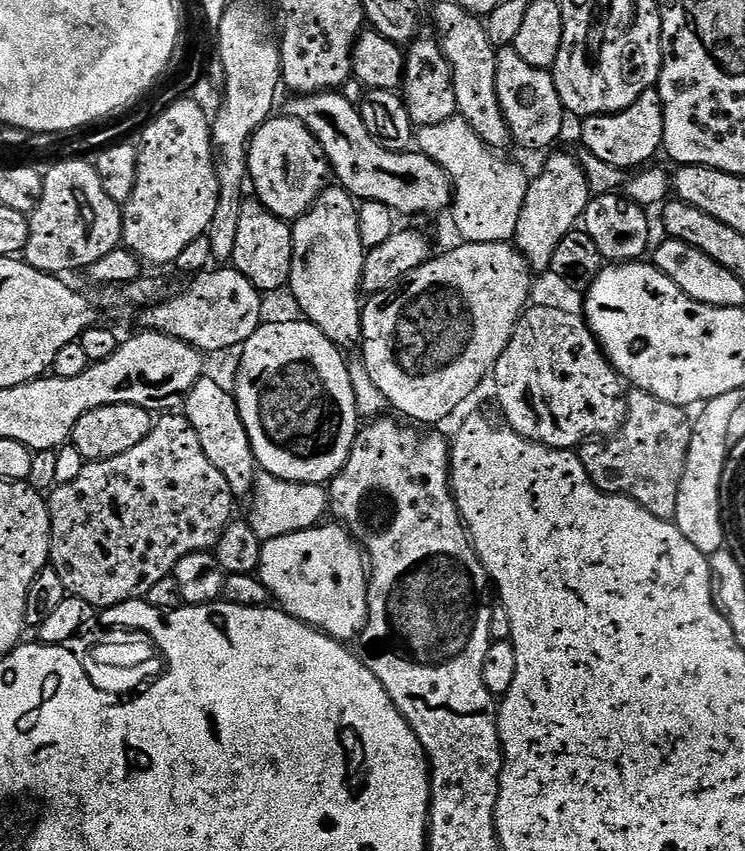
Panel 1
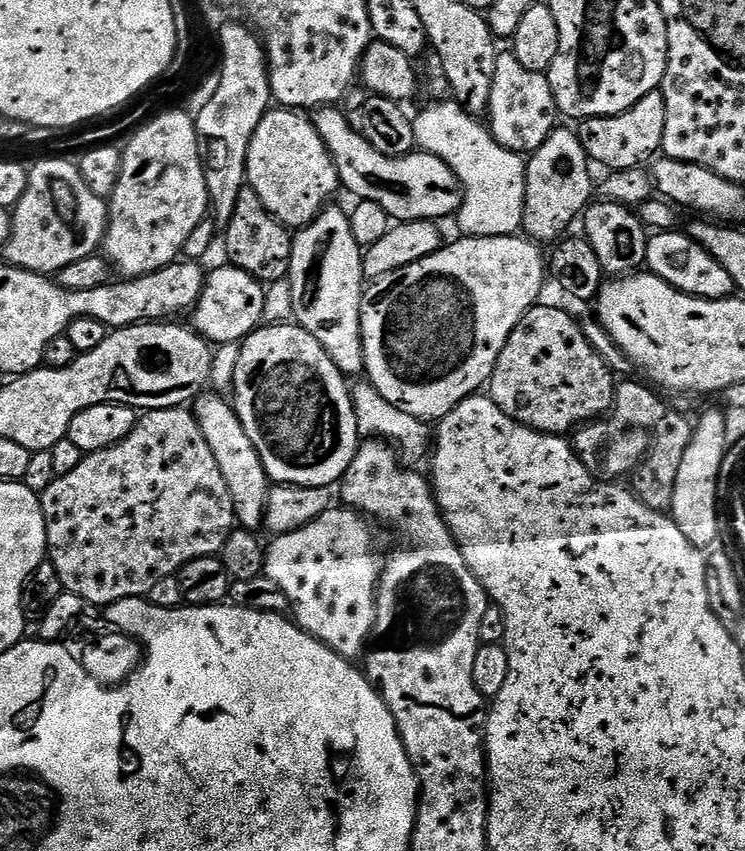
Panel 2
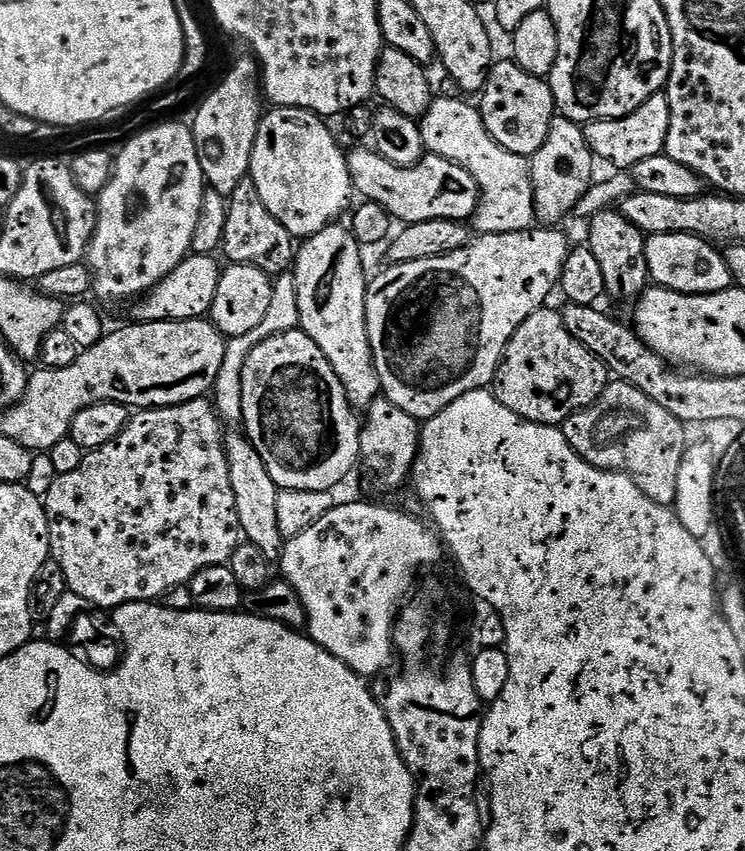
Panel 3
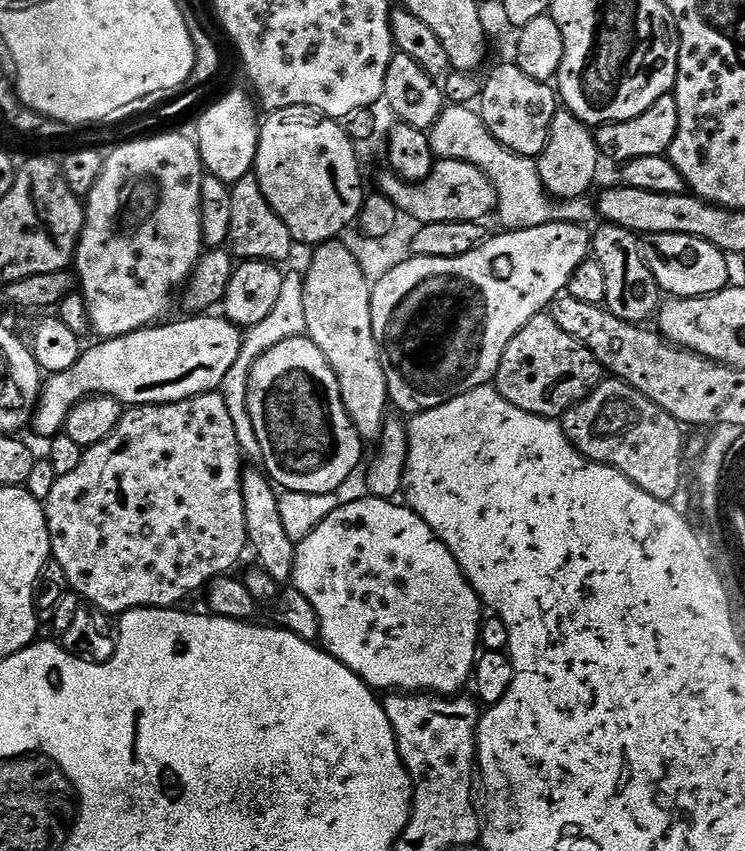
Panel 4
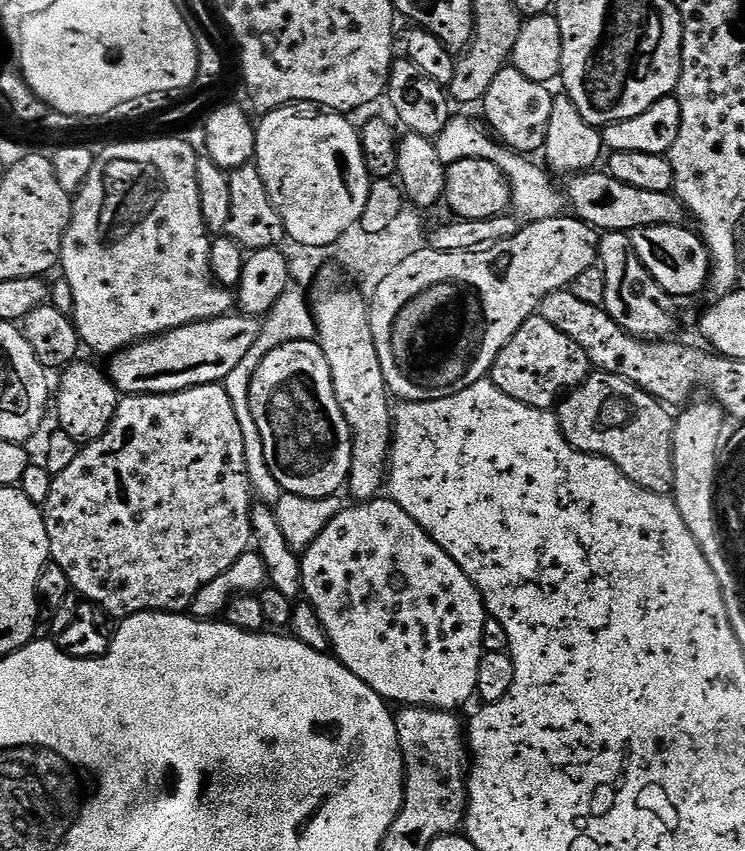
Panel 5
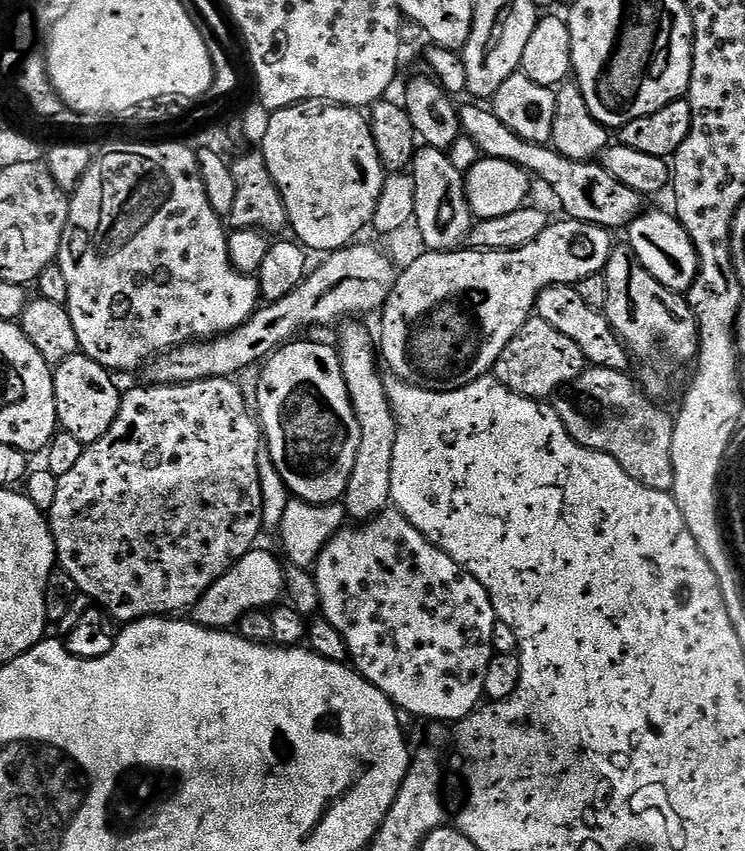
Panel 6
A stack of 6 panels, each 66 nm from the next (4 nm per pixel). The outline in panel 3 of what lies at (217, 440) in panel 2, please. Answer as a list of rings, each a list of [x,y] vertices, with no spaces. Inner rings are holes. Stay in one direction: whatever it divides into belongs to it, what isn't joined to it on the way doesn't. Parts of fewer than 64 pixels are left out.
[[[229,431],[224,449],[230,466],[230,486],[234,486],[234,502],[238,510],[238,522],[243,539],[258,546],[258,550],[262,550],[262,554],[266,554],[268,560],[279,561],[286,543],[278,522],[278,498],[281,489],[274,482],[274,478],[270,478],[266,462],[262,462],[258,450],[254,450],[252,441],[243,431]]]

